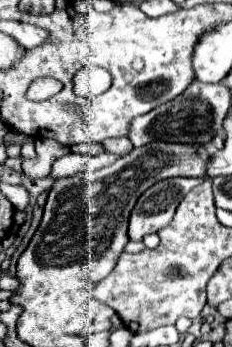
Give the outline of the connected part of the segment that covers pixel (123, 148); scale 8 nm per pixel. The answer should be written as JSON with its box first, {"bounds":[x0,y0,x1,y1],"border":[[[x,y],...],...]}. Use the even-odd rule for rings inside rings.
{"bounds":[102,138,134,154],"border":[[[110,138],[102,146],[106,152],[114,152],[114,154],[128,154],[134,148],[128,138]]]}

